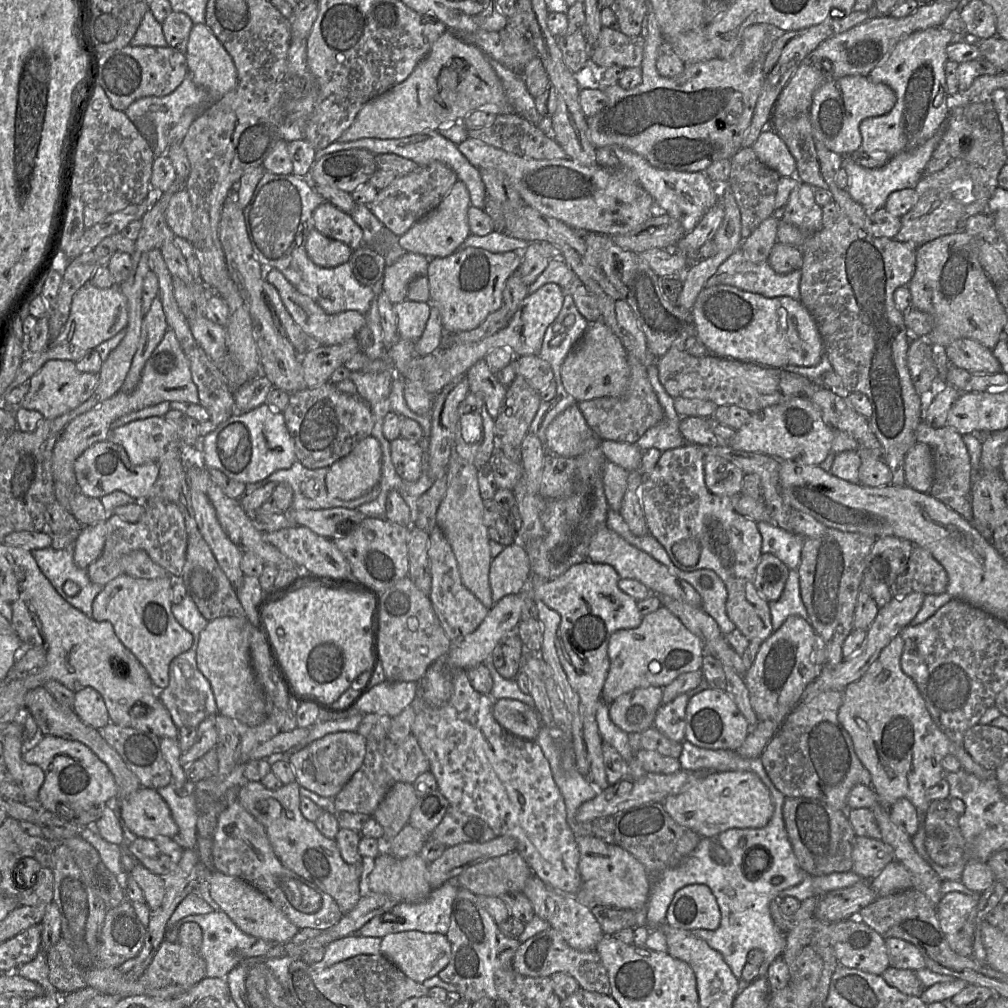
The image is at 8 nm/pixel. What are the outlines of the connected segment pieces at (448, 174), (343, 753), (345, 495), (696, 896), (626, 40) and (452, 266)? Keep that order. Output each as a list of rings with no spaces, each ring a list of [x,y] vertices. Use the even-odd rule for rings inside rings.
[[[434,161],[415,171],[398,176],[387,187],[378,191],[368,205],[375,217],[393,234],[400,237],[418,220],[434,210],[458,181],[456,173],[446,164]]]
[[[335,732],[306,746],[293,750],[287,756],[295,773],[296,782],[320,796],[334,799],[362,766],[366,754],[366,738],[357,732]]]
[[[370,435],[329,467],[325,478],[327,491],[330,496],[341,500],[359,498],[379,483],[381,468],[381,446]]]
[[[704,884],[680,888],[674,895],[666,914],[666,923],[674,928],[716,930],[721,912],[711,889]]]
[[[602,27],[590,59],[601,69],[612,65],[641,69],[644,44],[642,35],[629,37],[619,29]]]
[[[464,247],[443,258],[430,258],[427,278],[430,302],[437,307],[443,329],[457,334],[477,328],[503,304],[507,279],[522,263],[519,252],[492,253],[481,248]]]

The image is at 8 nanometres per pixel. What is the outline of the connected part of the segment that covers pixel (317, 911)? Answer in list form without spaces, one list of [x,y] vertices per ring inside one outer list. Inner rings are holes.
[[[239,800],[219,814],[212,849],[215,870],[251,884],[299,929],[325,930],[343,917],[337,902],[329,894],[282,864],[270,844],[264,826],[244,809]]]

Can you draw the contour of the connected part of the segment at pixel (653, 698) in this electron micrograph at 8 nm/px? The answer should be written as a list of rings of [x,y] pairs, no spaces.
[[[662,687],[636,688],[609,704],[609,716],[615,725],[628,734],[642,733],[653,726],[662,697]]]

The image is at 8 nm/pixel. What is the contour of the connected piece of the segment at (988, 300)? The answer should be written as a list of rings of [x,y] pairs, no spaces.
[[[964,232],[940,236],[916,248],[915,269],[907,285],[911,304],[917,310],[929,314],[933,325],[927,339],[934,351],[941,351],[957,339],[973,339],[984,347],[992,350],[1004,336],[1007,315],[1003,305],[998,300],[995,285],[983,270],[978,259],[978,243],[976,239]]]

